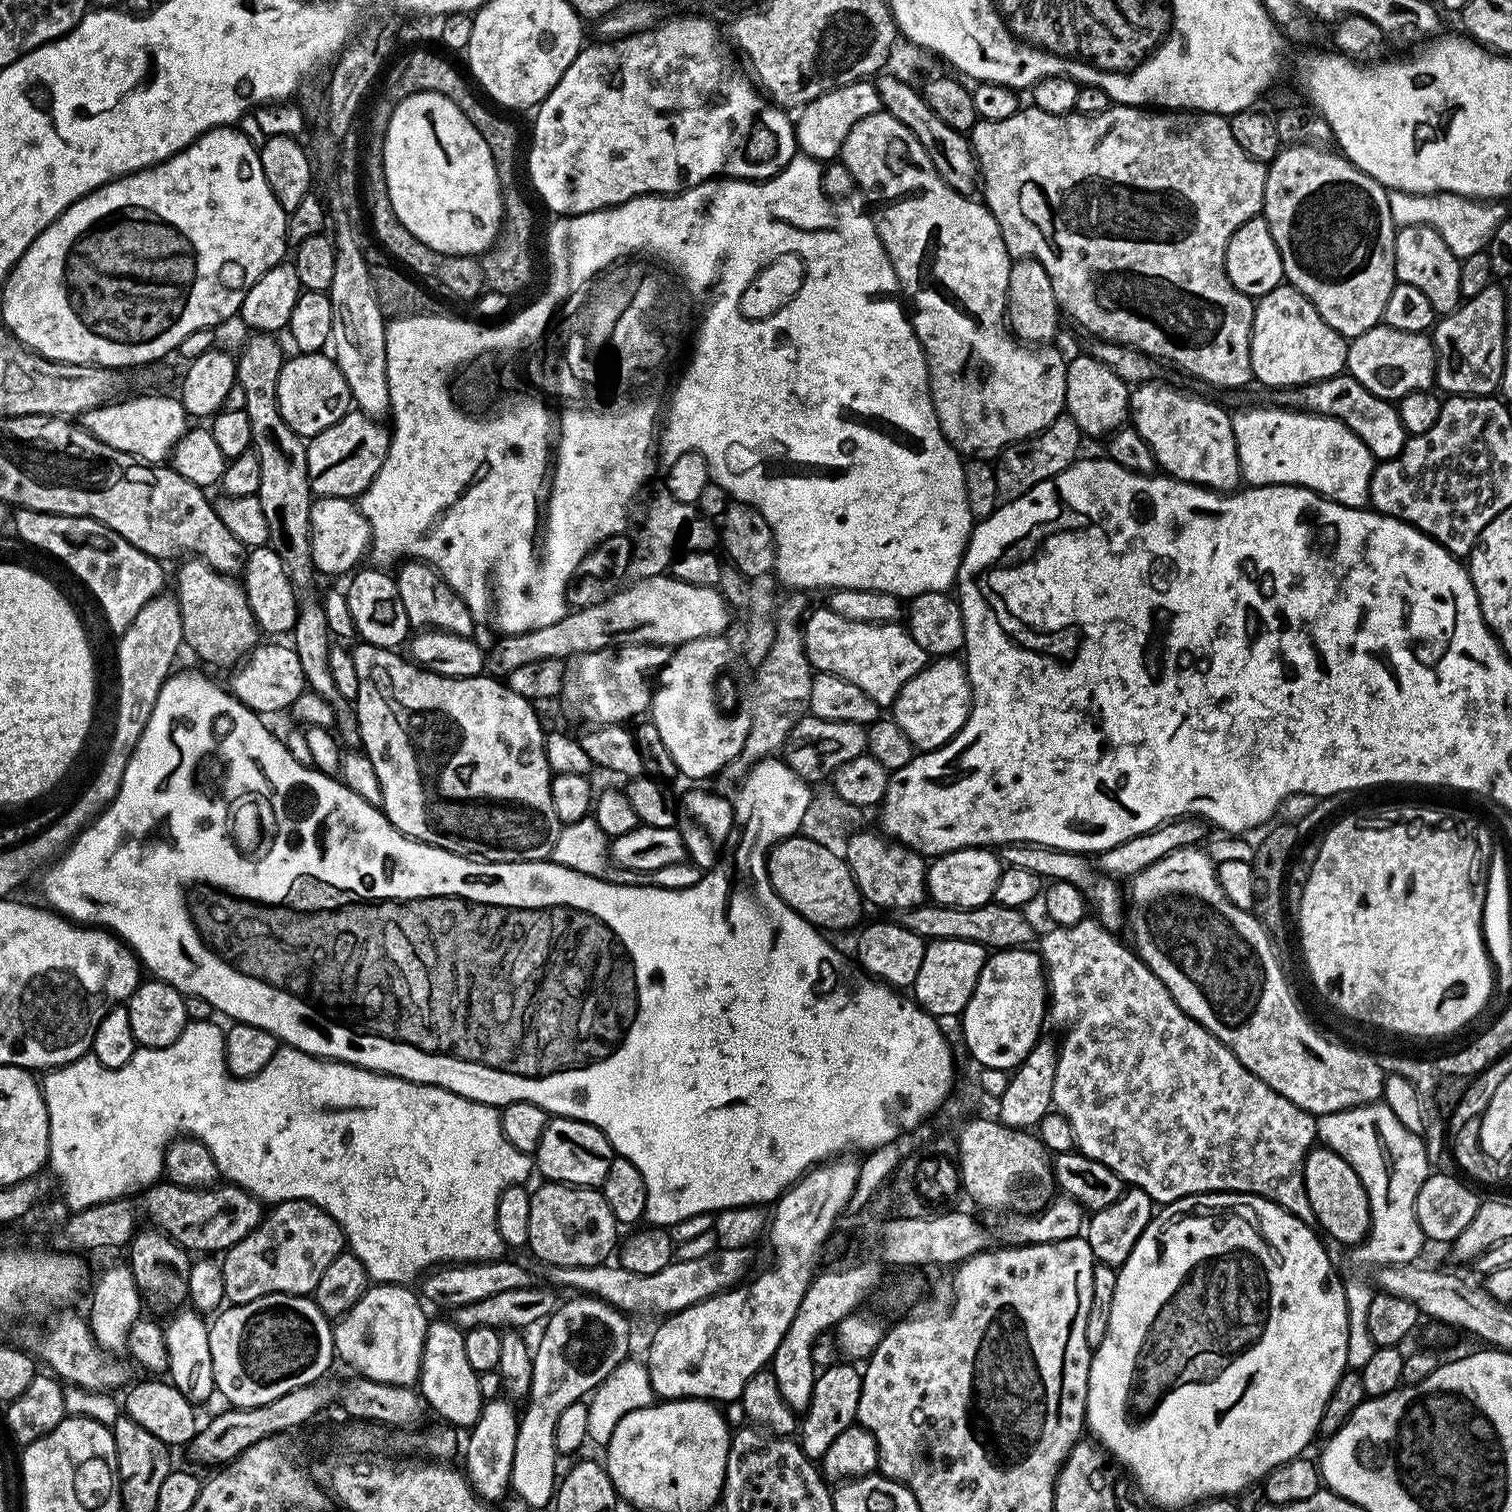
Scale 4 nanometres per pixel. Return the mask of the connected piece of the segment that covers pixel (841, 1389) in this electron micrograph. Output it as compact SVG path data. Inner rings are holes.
M833 1362L817 1375L810 1406L798 1424L798 1443L805 1456L813 1462L823 1461L826 1450L842 1430L856 1424L858 1398L862 1394L862 1372L855 1363Z

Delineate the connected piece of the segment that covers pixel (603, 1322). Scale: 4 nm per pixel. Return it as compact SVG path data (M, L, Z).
M580 1294L575 1298L577 1300L565 1299L557 1308L556 1313L548 1317L543 1325L545 1328L544 1333L540 1336L540 1345L535 1345L532 1353L532 1381L526 1397L528 1405L522 1408L518 1438L514 1442L511 1487L514 1496L516 1492L517 1498L532 1508L544 1508L547 1504L549 1507L553 1503L554 1493L558 1487L558 1472L556 1476L558 1453L554 1430L558 1426L558 1418L562 1418L562 1410L566 1410L566 1406L581 1403L585 1397L595 1392L597 1386L630 1356L630 1352L628 1352L629 1317L619 1308L614 1308L593 1295Z

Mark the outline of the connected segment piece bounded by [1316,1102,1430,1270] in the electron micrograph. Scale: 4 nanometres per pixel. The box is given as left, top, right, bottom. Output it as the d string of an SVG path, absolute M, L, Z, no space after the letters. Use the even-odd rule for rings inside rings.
M1383 1102L1363 1104L1361 1108L1321 1116L1316 1122L1316 1135L1323 1147L1336 1152L1352 1167L1354 1174L1358 1174L1370 1202L1368 1239L1351 1249L1353 1262L1360 1268L1372 1268L1371 1270L1379 1270L1387 1264L1413 1263L1419 1257L1416 1255L1426 1245L1424 1231L1418 1226L1416 1217L1418 1190L1422 1190L1422 1182L1426 1182L1430 1174L1430 1161L1423 1139L1417 1133L1406 1130L1406 1126L1394 1118L1394 1110L1390 1110L1390 1106Z

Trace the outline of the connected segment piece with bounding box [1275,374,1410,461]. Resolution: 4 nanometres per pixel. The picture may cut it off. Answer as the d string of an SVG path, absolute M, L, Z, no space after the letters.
M1347 374L1326 378L1317 384L1303 384L1301 388L1285 388L1277 391L1275 396L1275 403L1285 408L1317 412L1320 416L1332 416L1342 421L1347 428L1354 430L1354 434L1358 434L1358 438L1362 438L1362 442L1366 442L1370 454L1377 461L1398 458L1410 435L1404 427L1404 419L1400 417L1399 407L1393 401L1370 394L1362 382Z

